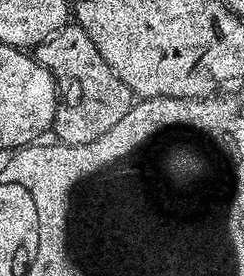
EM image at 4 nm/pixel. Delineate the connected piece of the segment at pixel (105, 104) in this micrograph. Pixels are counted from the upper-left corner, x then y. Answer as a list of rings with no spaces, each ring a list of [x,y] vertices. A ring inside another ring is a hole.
[[[69,23],[53,37],[44,40],[32,49],[34,60],[44,66],[53,76],[64,83],[70,81],[74,83],[78,89],[78,101],[70,101],[59,106],[57,115],[54,118],[52,126],[54,135],[59,142],[66,145],[92,145],[96,139],[102,138],[110,130],[118,128],[121,119],[124,119],[128,111],[131,110],[135,102],[136,96],[129,89],[129,86],[120,79],[119,75],[102,57],[102,53],[98,51],[96,43],[92,41],[88,33],[77,23]]]

